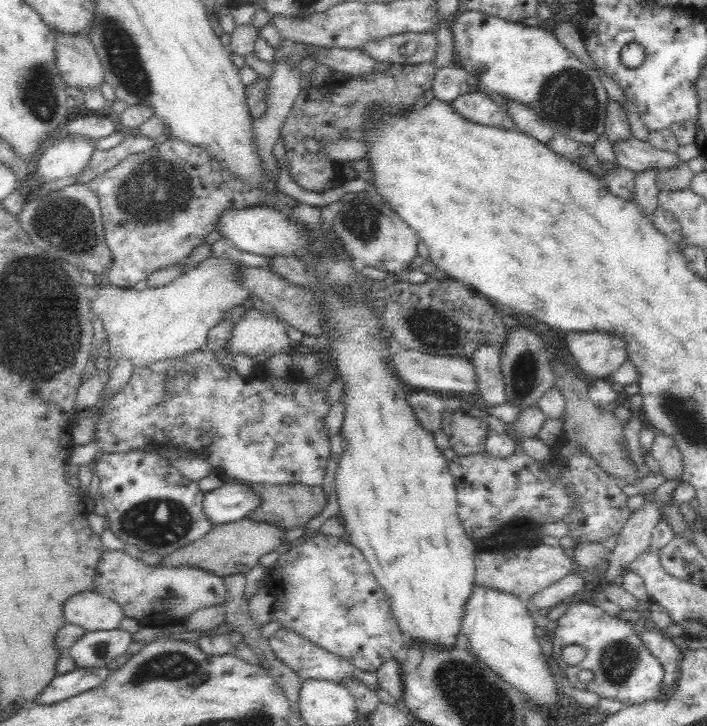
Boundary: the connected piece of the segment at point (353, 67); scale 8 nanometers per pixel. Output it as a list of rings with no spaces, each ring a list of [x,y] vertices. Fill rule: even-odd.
[[[311,45],[307,56],[312,56],[317,64],[324,64],[330,71],[344,72],[347,75],[362,78],[374,72],[376,60],[357,48],[326,48]]]

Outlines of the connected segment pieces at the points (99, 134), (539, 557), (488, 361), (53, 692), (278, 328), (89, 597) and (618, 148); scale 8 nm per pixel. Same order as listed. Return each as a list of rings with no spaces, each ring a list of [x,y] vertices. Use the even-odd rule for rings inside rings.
[[[108,111],[92,116],[84,116],[74,120],[68,120],[68,124],[62,127],[67,133],[80,133],[94,140],[105,139],[110,134],[119,130],[119,124],[115,116]]]
[[[544,543],[538,544],[538,546],[534,546],[534,544],[532,546],[518,546],[518,548],[508,548],[508,550],[478,549],[474,562],[476,563],[474,586],[484,585],[510,592],[525,602],[539,590],[558,582],[576,570],[570,551]]]
[[[482,344],[474,352],[471,359],[476,370],[478,393],[486,401],[486,405],[498,406],[505,404],[505,381],[501,372],[500,348]]]
[[[107,667],[76,668],[72,672],[57,674],[40,692],[35,704],[51,705],[71,696],[100,686],[111,671]]]
[[[248,309],[240,322],[232,328],[232,338],[228,346],[222,348],[224,354],[245,354],[256,356],[264,352],[266,355],[278,354],[289,350],[290,335],[287,324],[274,312],[264,313],[260,309]]]
[[[93,590],[70,596],[63,611],[66,623],[84,627],[88,632],[118,629],[125,617],[120,604]]]
[[[634,136],[618,144],[612,144],[612,147],[617,166],[636,173],[648,170],[648,168],[657,168],[662,171],[676,168],[681,164],[676,153],[658,149],[648,141],[642,141]]]

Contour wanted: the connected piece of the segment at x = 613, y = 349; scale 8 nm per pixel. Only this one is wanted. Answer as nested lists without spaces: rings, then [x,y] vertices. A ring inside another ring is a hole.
[[[604,331],[567,332],[562,336],[564,345],[578,363],[586,379],[611,378],[628,359],[626,341]]]

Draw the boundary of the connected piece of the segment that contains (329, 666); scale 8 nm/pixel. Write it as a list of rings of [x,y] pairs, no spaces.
[[[280,628],[274,636],[268,638],[268,641],[274,655],[276,655],[280,661],[284,661],[287,668],[296,671],[302,680],[329,680],[330,682],[344,684],[346,678],[355,678],[355,680],[359,680],[374,692],[381,688],[380,683],[378,683],[376,671],[361,671],[345,658],[310,643],[308,639],[302,639],[300,634],[290,630],[289,628]]]

